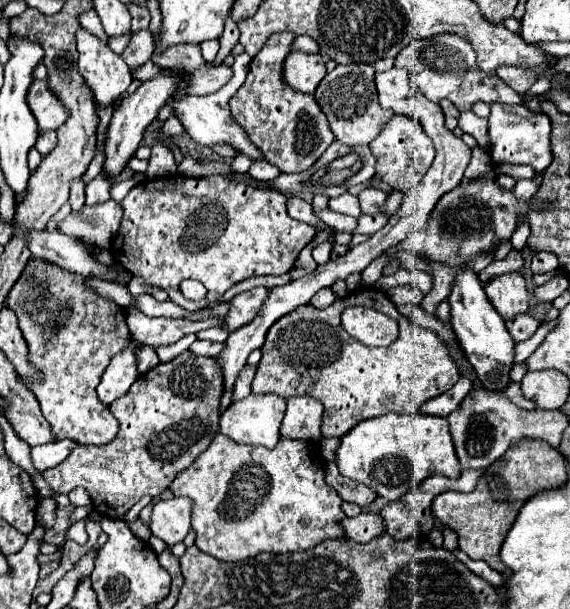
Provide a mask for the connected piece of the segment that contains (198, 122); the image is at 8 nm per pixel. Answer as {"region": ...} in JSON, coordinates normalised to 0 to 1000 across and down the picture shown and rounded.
{"region":[[[432,87],[414,90],[414,100],[411,100],[411,107],[407,107],[411,126],[407,126],[386,149],[379,149],[379,153],[372,153],[372,156],[361,156],[361,159],[330,156],[326,163],[305,166],[302,172],[305,172],[309,186],[312,186],[312,195],[319,199],[323,212],[326,212],[326,218],[330,218],[344,235],[351,235],[351,238],[358,238],[358,241],[400,238],[400,241],[407,241],[414,251],[432,255],[432,258],[439,258],[442,264],[460,264],[460,261],[463,261],[460,248],[435,228],[435,218],[432,218],[421,205],[414,205],[414,195],[407,195],[404,172],[400,172],[400,166],[407,163],[407,156],[411,156],[411,153],[418,149],[418,143],[428,136],[428,130],[432,130],[432,123],[435,123],[435,107],[439,107],[439,100],[442,100],[442,94],[435,94]]]}

